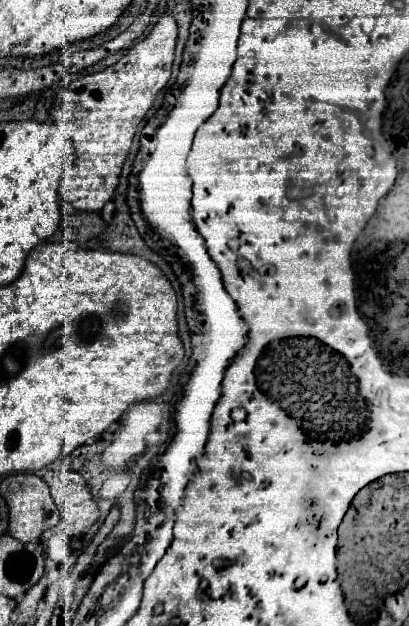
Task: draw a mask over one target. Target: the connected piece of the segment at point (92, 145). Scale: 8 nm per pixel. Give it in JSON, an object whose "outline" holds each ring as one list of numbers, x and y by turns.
{"outline":[[163,16,153,26,149,36,137,40,125,52,125,56,121,56,121,60,117,64,113,64,101,72,87,74,87,76,73,80,67,88,62,88,55,96,49,118,45,122,53,120,53,122,65,124,67,132,73,140,73,148,75,148,73,182,69,186,63,184,59,192,61,192,61,198,71,202,77,210,99,212,103,208,103,204,113,198,113,192,119,184,119,174,121,174,123,162,129,154,133,136,137,132,137,124,145,118,147,110,153,106,157,92,167,84,167,80,171,76,171,64,175,58,175,42,177,42,177,22,171,16]]}

